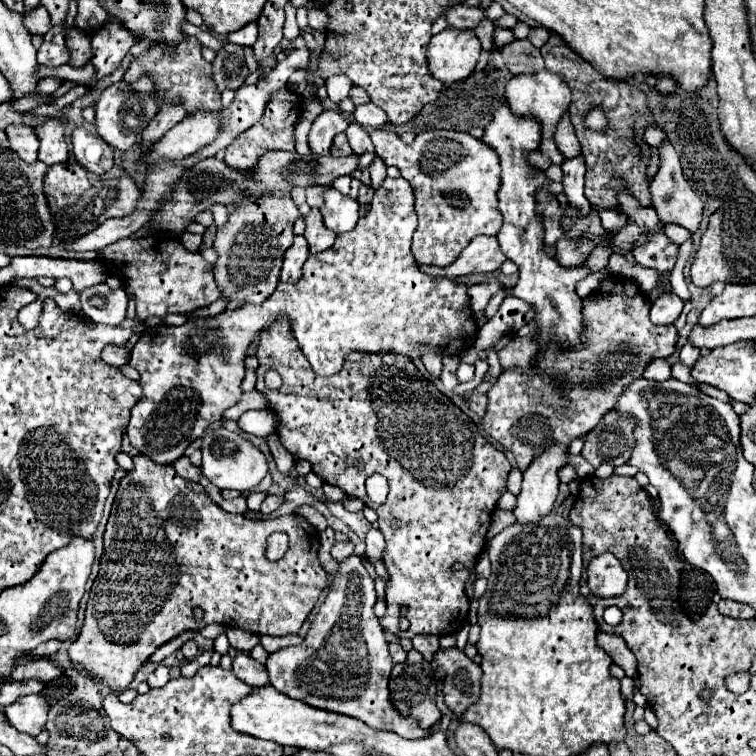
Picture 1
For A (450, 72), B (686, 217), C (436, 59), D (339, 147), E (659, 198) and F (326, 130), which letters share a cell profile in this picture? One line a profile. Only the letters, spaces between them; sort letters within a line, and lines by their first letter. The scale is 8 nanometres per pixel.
A C
B E
D
F

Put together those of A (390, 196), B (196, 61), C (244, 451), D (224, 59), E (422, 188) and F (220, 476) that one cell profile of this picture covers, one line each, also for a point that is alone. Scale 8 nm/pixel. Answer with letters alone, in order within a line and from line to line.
A
B
C F
D
E

